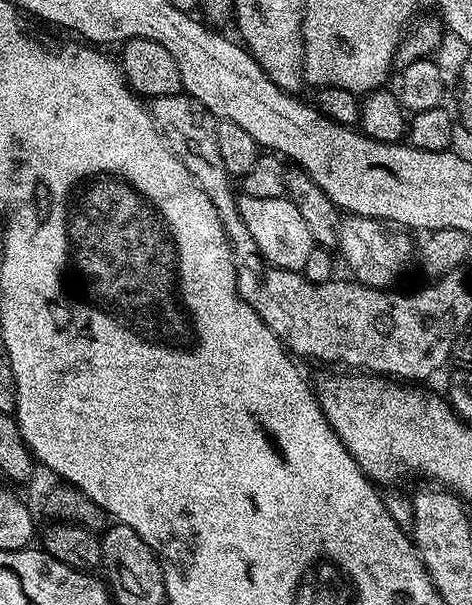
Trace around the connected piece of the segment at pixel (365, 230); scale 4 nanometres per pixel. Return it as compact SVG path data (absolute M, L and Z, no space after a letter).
M345 214L340 217L337 225L336 247L341 248L341 256L349 267L348 275L356 283L366 284L369 288L392 289L393 284L409 268L409 263L415 260L415 244L408 240L401 230L388 232L386 225L370 216L355 216Z

